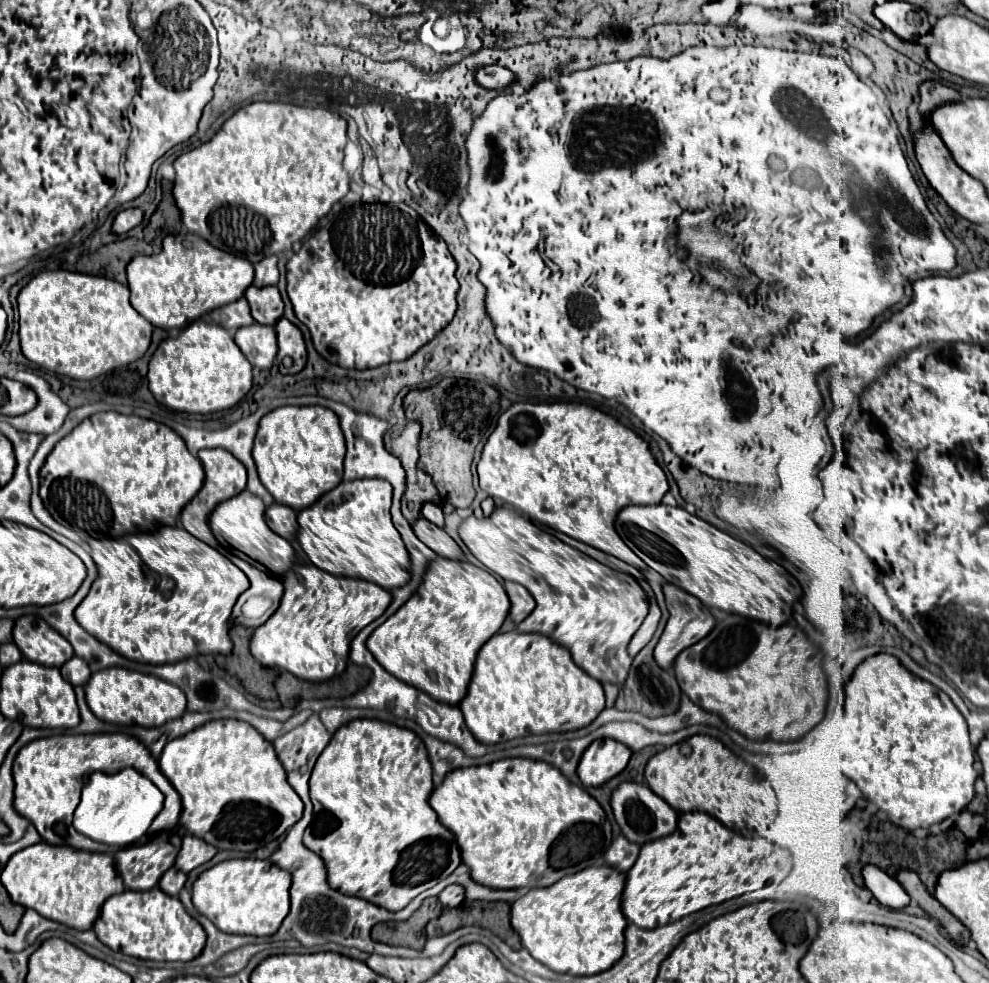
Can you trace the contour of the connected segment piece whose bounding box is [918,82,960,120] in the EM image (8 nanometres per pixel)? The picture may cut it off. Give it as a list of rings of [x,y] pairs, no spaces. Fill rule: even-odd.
[[[924,82],[920,84],[920,116],[926,120],[930,114],[944,104],[960,102],[960,94],[948,86],[942,86],[938,82]]]

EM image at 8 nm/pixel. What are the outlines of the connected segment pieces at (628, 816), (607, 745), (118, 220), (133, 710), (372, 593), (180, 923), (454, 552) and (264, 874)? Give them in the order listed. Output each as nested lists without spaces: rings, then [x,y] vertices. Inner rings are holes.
[[[622,782],[614,790],[610,804],[612,804],[618,826],[622,828],[622,834],[630,842],[646,844],[646,842],[658,840],[658,838],[676,830],[678,812],[674,808],[670,808],[660,796],[656,796],[648,786],[642,786],[642,784],[636,784],[636,782]]]
[[[612,738],[594,740],[578,764],[578,776],[584,786],[602,786],[626,768],[630,756],[630,748]]]
[[[140,208],[122,210],[122,212],[118,212],[118,216],[114,218],[112,230],[114,230],[114,234],[124,234],[124,232],[132,230],[134,226],[138,226],[140,222],[142,222],[142,210],[140,210]]]
[[[104,668],[100,672],[94,672],[84,690],[86,702],[96,718],[112,724],[138,724],[144,728],[154,728],[166,724],[168,720],[180,718],[186,712],[186,696],[182,694],[182,690],[178,690],[178,686],[128,668]]]
[[[312,564],[292,566],[280,576],[284,596],[278,610],[256,628],[250,650],[264,666],[278,666],[296,678],[324,682],[344,672],[354,636],[384,614],[392,596],[374,582],[334,576]]]
[[[158,886],[152,890],[136,892],[124,890],[106,900],[102,906],[100,918],[94,922],[94,932],[98,940],[112,950],[136,956],[142,960],[160,960],[160,962],[188,962],[200,956],[206,944],[204,928],[186,912],[182,902],[176,896],[164,894]]]
[[[418,518],[414,524],[414,534],[428,546],[432,548],[438,556],[448,558],[448,560],[464,560],[464,554],[460,550],[460,546],[438,526],[434,526],[432,522],[426,522],[426,518]]]
[[[224,860],[208,870],[204,870],[192,886],[192,902],[200,914],[214,922],[222,932],[232,934],[252,934],[252,936],[272,936],[290,910],[290,872],[274,866],[270,860]]]

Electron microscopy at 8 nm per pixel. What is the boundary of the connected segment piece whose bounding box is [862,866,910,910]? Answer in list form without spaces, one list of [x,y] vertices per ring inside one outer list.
[[[864,866],[862,870],[864,876],[864,884],[866,888],[874,894],[874,898],[888,908],[896,908],[902,910],[908,906],[910,896],[906,894],[906,890],[898,884],[898,880],[890,878],[884,870],[880,870],[878,866]]]

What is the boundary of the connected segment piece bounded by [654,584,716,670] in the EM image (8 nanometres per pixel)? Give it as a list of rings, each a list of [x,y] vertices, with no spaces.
[[[664,584],[662,590],[664,590],[664,596],[666,596],[666,606],[668,606],[670,618],[668,618],[666,628],[664,628],[660,640],[658,640],[658,644],[656,644],[656,648],[654,648],[654,658],[656,658],[658,666],[662,666],[664,670],[668,670],[668,668],[672,666],[674,658],[676,658],[684,648],[692,646],[694,642],[698,642],[702,636],[706,636],[706,634],[714,628],[716,620],[714,620],[714,616],[710,614],[710,610],[708,610],[706,606],[702,606],[702,602],[698,602],[698,598],[694,598],[692,594],[680,590],[678,586],[674,586],[674,584]]]

